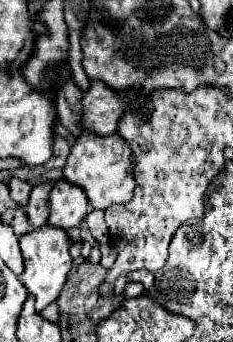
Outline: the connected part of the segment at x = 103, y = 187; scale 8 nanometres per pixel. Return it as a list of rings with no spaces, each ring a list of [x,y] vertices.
[[[83,133],[67,157],[63,175],[71,185],[77,185],[85,191],[93,209],[109,209],[111,205],[123,205],[133,197],[135,179],[131,165],[131,149],[107,149],[107,139],[93,139],[93,135],[85,137]]]

